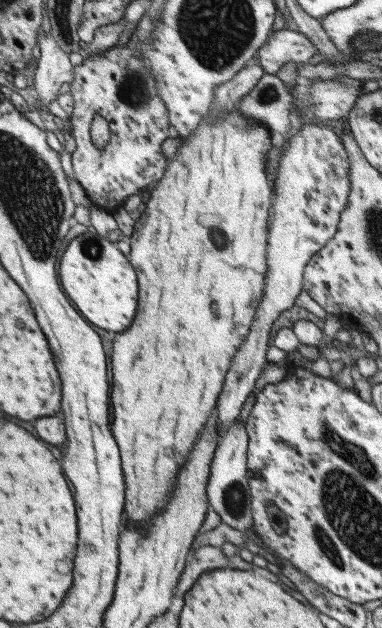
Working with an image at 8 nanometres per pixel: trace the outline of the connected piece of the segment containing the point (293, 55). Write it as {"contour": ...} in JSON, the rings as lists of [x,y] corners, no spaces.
{"contour":[[[286,28],[268,38],[256,61],[264,74],[274,74],[282,64],[304,63],[316,53],[316,46],[304,34]]]}

